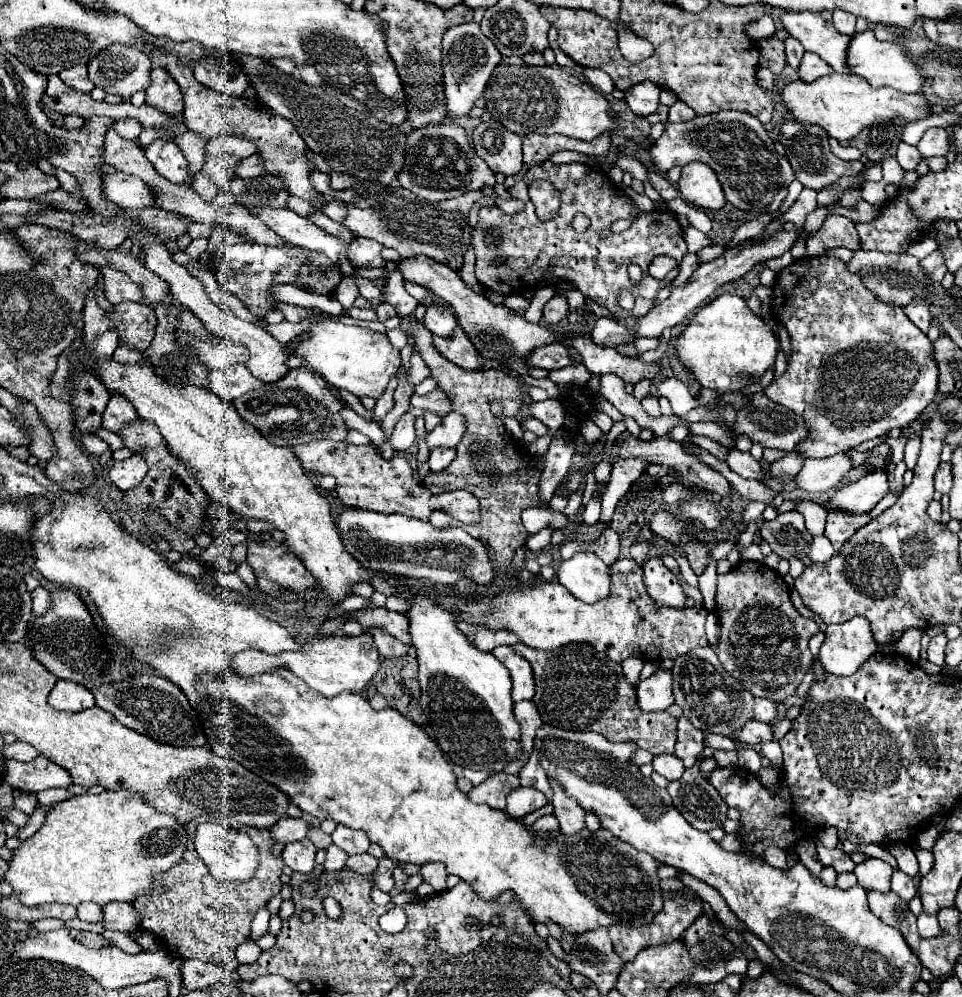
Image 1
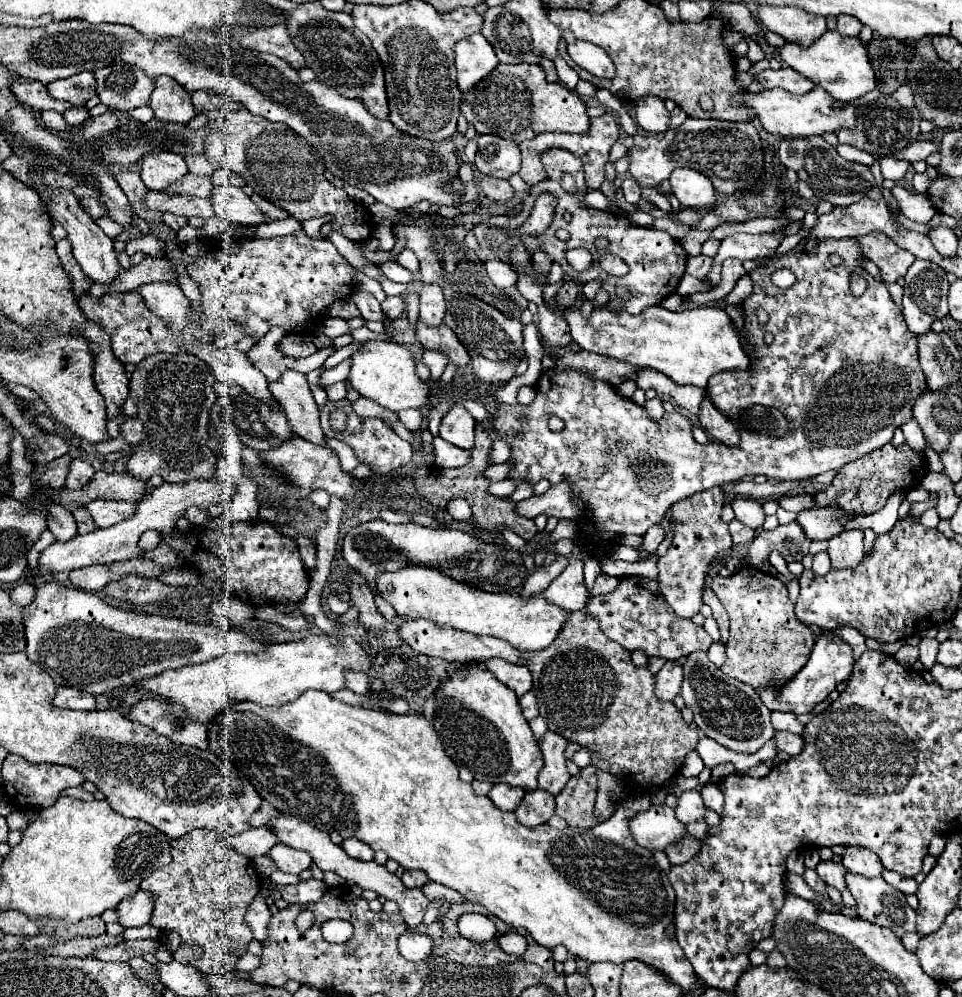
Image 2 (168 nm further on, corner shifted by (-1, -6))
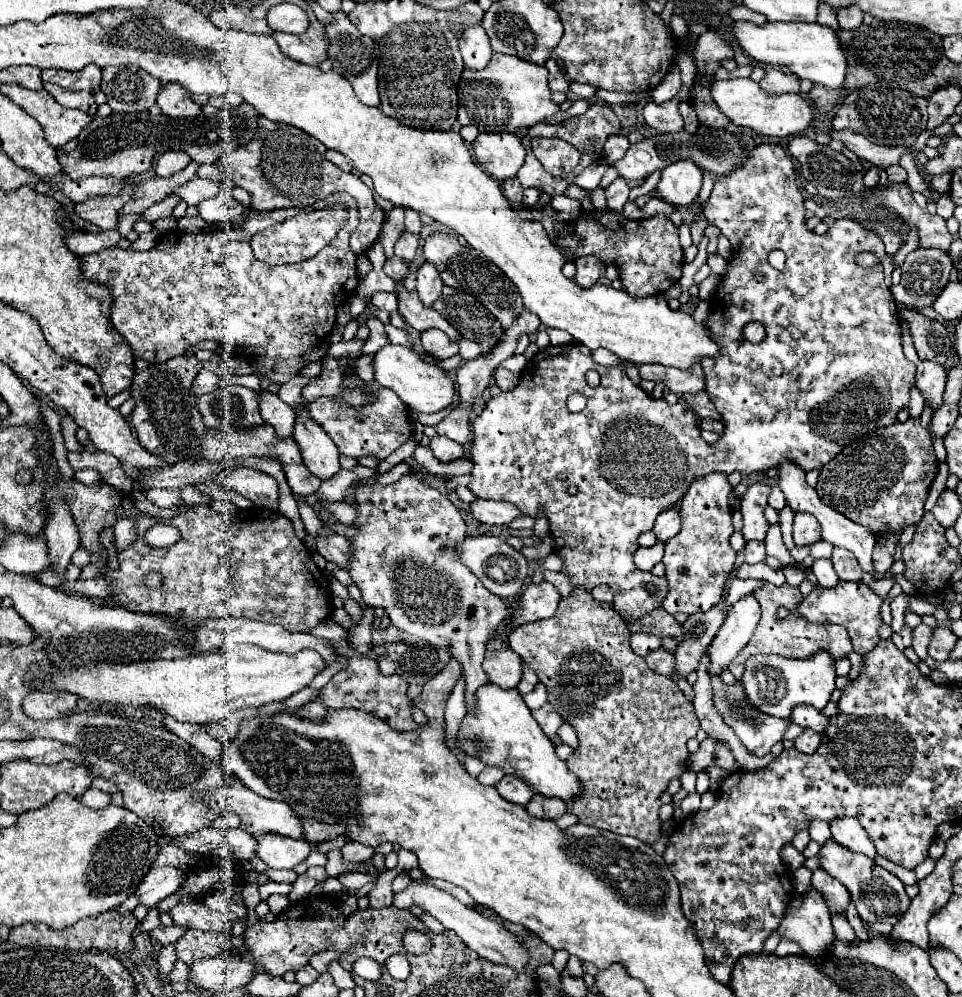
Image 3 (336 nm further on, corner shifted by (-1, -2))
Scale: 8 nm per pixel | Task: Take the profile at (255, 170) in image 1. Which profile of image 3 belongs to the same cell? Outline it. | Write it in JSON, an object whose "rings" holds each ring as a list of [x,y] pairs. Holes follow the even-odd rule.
{"rings":[[[200,165],[198,169],[198,177],[206,177],[206,179],[216,179],[216,181],[222,181],[226,179],[226,175],[216,167],[216,165]]]}

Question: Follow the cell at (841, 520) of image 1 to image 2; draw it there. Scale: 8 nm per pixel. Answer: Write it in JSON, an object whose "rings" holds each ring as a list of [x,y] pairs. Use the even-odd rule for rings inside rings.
{"rings":[[[842,531],[834,539],[830,539],[828,555],[832,559],[834,569],[850,569],[858,567],[864,557],[864,533],[862,531]]]}

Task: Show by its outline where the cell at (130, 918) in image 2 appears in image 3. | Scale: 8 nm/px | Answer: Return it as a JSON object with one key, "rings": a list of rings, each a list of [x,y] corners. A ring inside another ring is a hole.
{"rings":[[[152,867],[152,871],[138,885],[134,895],[138,897],[140,905],[144,905],[146,909],[152,909],[162,899],[176,893],[182,883],[184,883],[182,873],[178,869],[174,869],[174,867]]]}

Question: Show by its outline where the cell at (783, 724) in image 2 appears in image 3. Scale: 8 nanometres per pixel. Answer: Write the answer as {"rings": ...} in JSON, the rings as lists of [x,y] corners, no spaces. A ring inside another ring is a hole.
{"rings":[[[798,705],[790,711],[790,717],[788,717],[790,723],[796,723],[804,729],[812,729],[816,733],[822,733],[826,723],[828,723],[828,717],[824,717],[818,709],[814,707],[806,707],[806,705]]]}

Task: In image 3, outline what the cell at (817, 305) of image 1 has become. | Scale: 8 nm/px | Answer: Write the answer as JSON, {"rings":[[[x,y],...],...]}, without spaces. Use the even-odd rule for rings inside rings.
{"rings":[[[770,143],[770,145],[756,147],[752,151],[752,155],[744,161],[742,167],[738,167],[730,175],[720,177],[714,183],[714,189],[710,193],[710,199],[708,199],[708,203],[702,209],[706,221],[710,225],[716,225],[722,231],[722,235],[726,235],[730,239],[732,249],[734,249],[734,255],[732,255],[732,259],[728,263],[728,269],[726,269],[726,275],[722,275],[722,281],[720,281],[718,289],[714,291],[712,299],[710,299],[710,315],[706,319],[706,323],[710,323],[710,329],[714,331],[714,339],[718,339],[720,347],[722,347],[722,355],[720,355],[720,359],[706,359],[706,363],[702,363],[704,379],[706,379],[706,393],[708,393],[710,401],[718,407],[718,413],[722,415],[722,421],[724,421],[724,427],[726,427],[724,429],[724,435],[718,439],[718,443],[708,445],[704,441],[700,435],[698,421],[694,423],[694,413],[692,413],[692,409],[686,403],[670,405],[664,399],[652,399],[638,385],[634,385],[626,377],[626,373],[622,373],[620,367],[602,367],[602,365],[594,363],[590,359],[590,351],[586,351],[586,347],[582,347],[582,345],[548,347],[548,349],[538,351],[528,361],[528,365],[524,367],[524,373],[522,373],[522,379],[520,379],[518,387],[514,391],[500,393],[498,397],[490,399],[488,405],[486,405],[486,409],[482,411],[482,415],[472,421],[474,443],[470,447],[470,459],[474,461],[474,469],[470,473],[472,475],[472,483],[468,485],[472,489],[472,493],[478,495],[480,499],[510,501],[522,513],[532,515],[532,517],[538,517],[538,507],[544,507],[546,519],[550,523],[550,531],[554,535],[554,551],[558,555],[562,555],[562,559],[564,559],[564,569],[562,571],[568,573],[568,575],[572,575],[574,587],[592,589],[592,587],[596,587],[600,583],[610,585],[612,591],[614,591],[614,609],[620,611],[622,617],[626,617],[630,621],[634,621],[634,619],[646,615],[648,611],[652,611],[654,607],[662,605],[662,601],[666,597],[666,591],[668,591],[668,583],[666,583],[664,577],[654,577],[652,573],[640,571],[634,565],[632,553],[638,547],[638,535],[650,531],[652,525],[654,525],[654,519],[658,517],[658,513],[662,513],[666,509],[672,509],[682,499],[682,495],[686,495],[686,491],[688,491],[688,487],[690,487],[692,481],[700,479],[702,475],[716,473],[716,471],[722,471],[722,473],[740,471],[742,475],[750,475],[750,473],[756,473],[756,471],[764,473],[764,471],[768,471],[772,467],[778,469],[784,461],[790,461],[790,463],[802,467],[804,471],[822,469],[826,463],[830,463],[832,459],[836,459],[842,453],[844,447],[848,447],[850,443],[858,441],[868,431],[894,425],[898,411],[904,409],[908,405],[908,401],[910,401],[910,389],[914,385],[916,367],[902,353],[902,327],[900,327],[900,319],[898,319],[898,309],[896,309],[896,301],[894,301],[890,289],[884,283],[882,265],[874,265],[874,267],[864,269],[864,267],[860,267],[856,263],[856,255],[860,255],[864,251],[868,251],[868,253],[876,255],[878,259],[882,259],[882,255],[884,255],[884,243],[882,243],[882,239],[878,239],[878,235],[874,235],[872,231],[866,231],[858,221],[852,221],[852,219],[838,219],[834,225],[830,225],[828,233],[816,235],[816,233],[812,233],[812,231],[806,229],[806,223],[804,223],[804,205],[802,203],[804,203],[804,199],[802,199],[802,193],[796,187],[796,175],[794,175],[792,159],[788,157],[788,153],[782,147]],[[756,231],[758,231],[758,235],[756,235]],[[772,249],[782,249],[786,253],[786,267],[782,271],[770,267],[768,261],[766,261],[766,257],[768,257],[768,253]],[[754,269],[760,269],[764,273],[764,277],[766,277],[764,283],[756,283],[754,281],[754,277],[752,277],[752,271]],[[748,321],[760,321],[764,325],[766,339],[762,343],[752,345],[746,339],[742,339],[742,327]],[[590,369],[594,369],[594,371],[600,373],[600,385],[598,387],[590,387],[586,383],[586,379],[584,379],[586,371],[590,371]],[[572,393],[584,393],[586,395],[588,403],[586,403],[586,409],[584,411],[570,413],[566,409],[566,397],[572,395]],[[560,473],[566,473],[566,479],[560,479]],[[568,485],[576,485],[578,487],[578,493],[576,495],[568,495],[566,493]],[[648,583],[654,583],[656,593],[648,593],[648,589],[646,589]]]}

